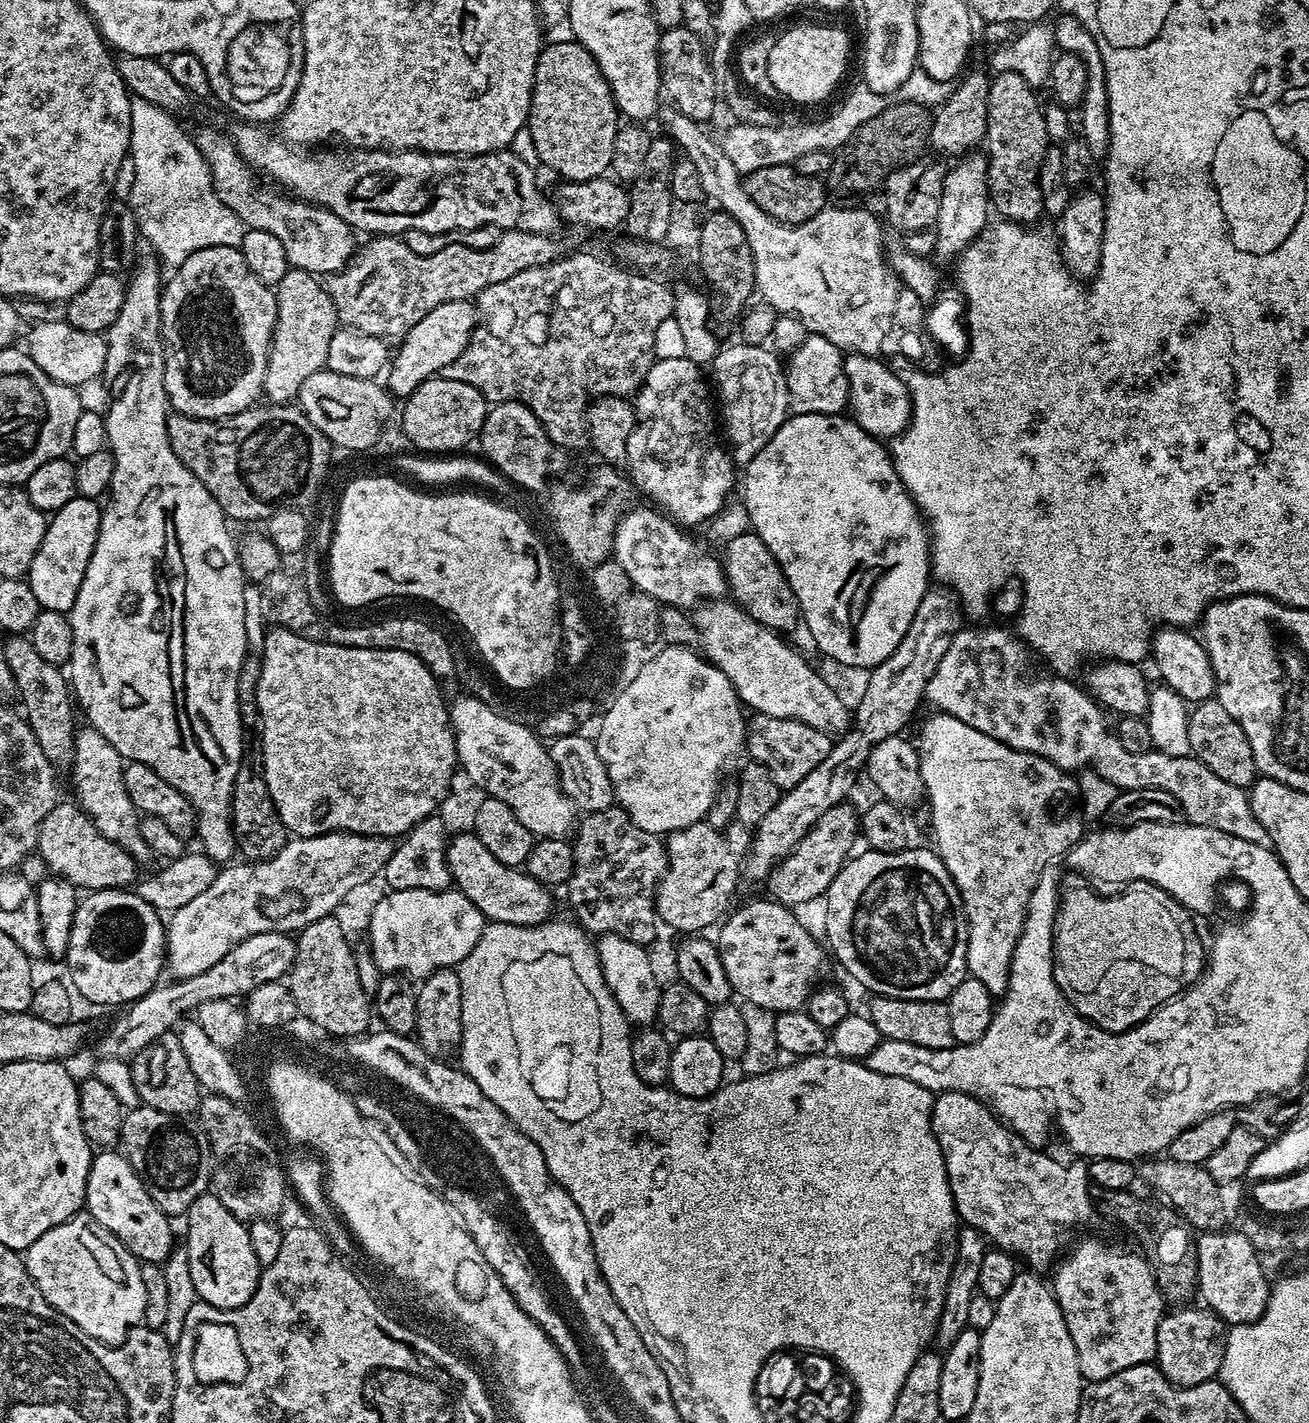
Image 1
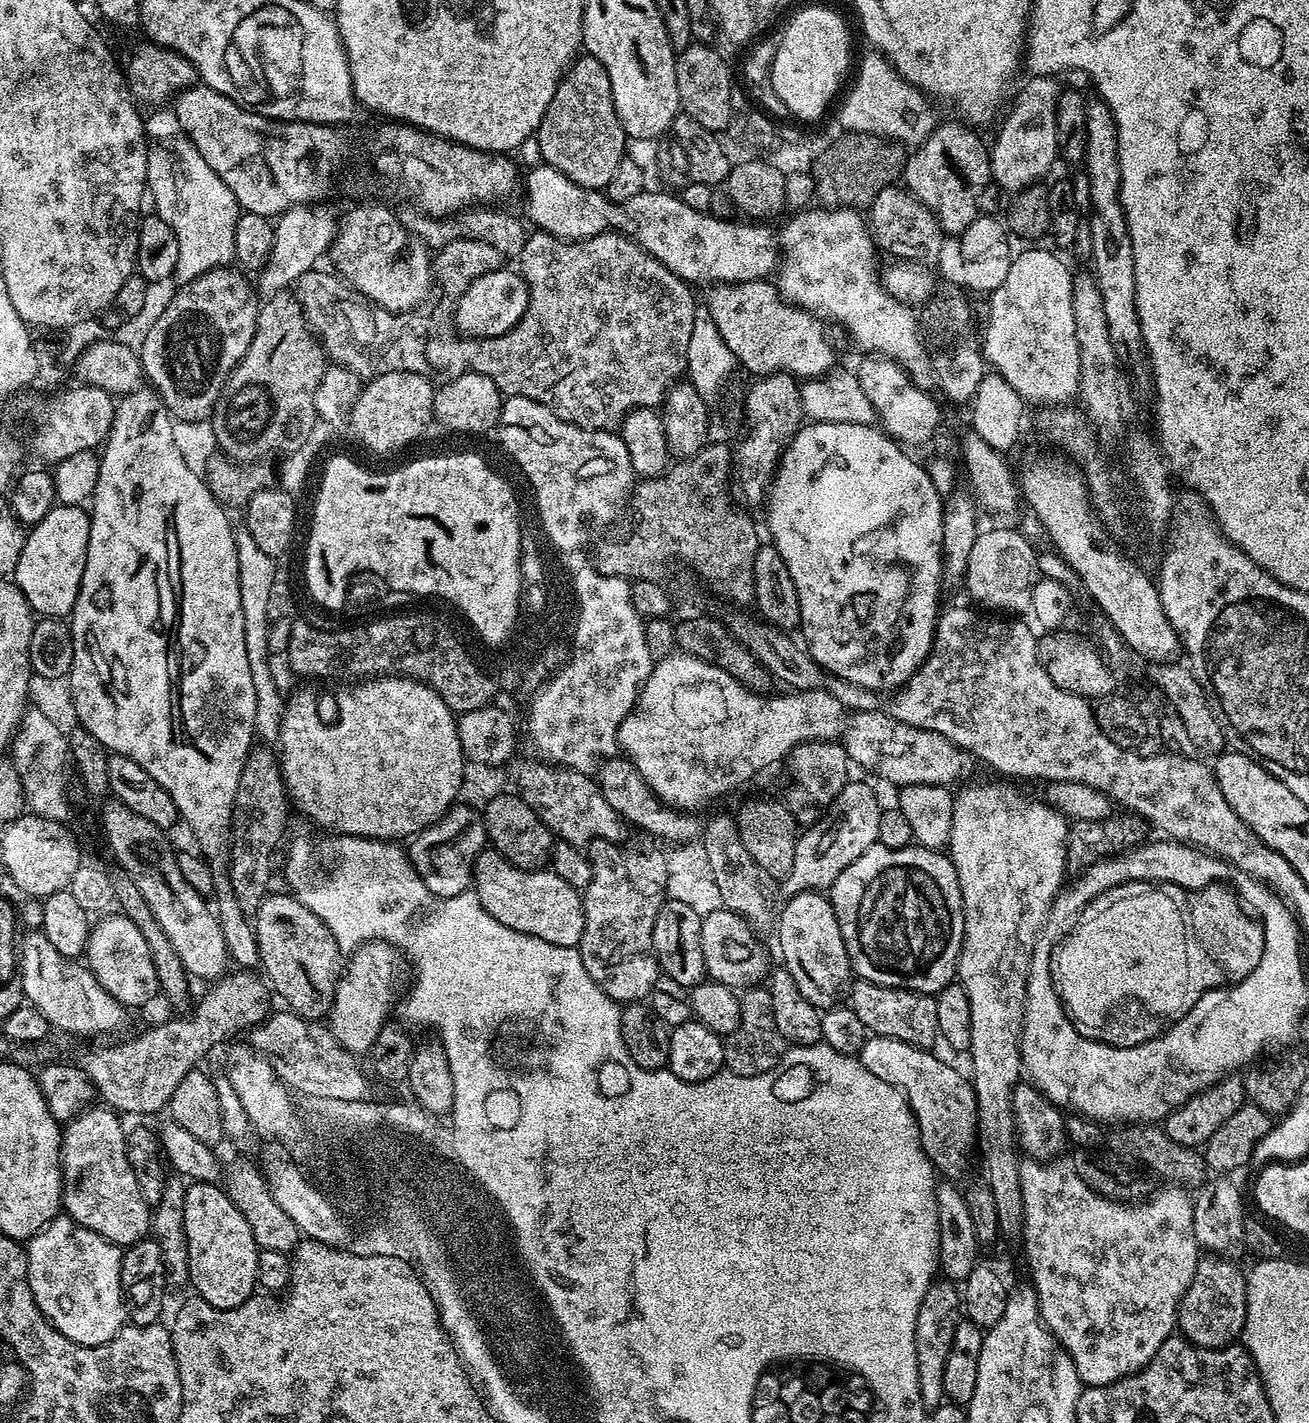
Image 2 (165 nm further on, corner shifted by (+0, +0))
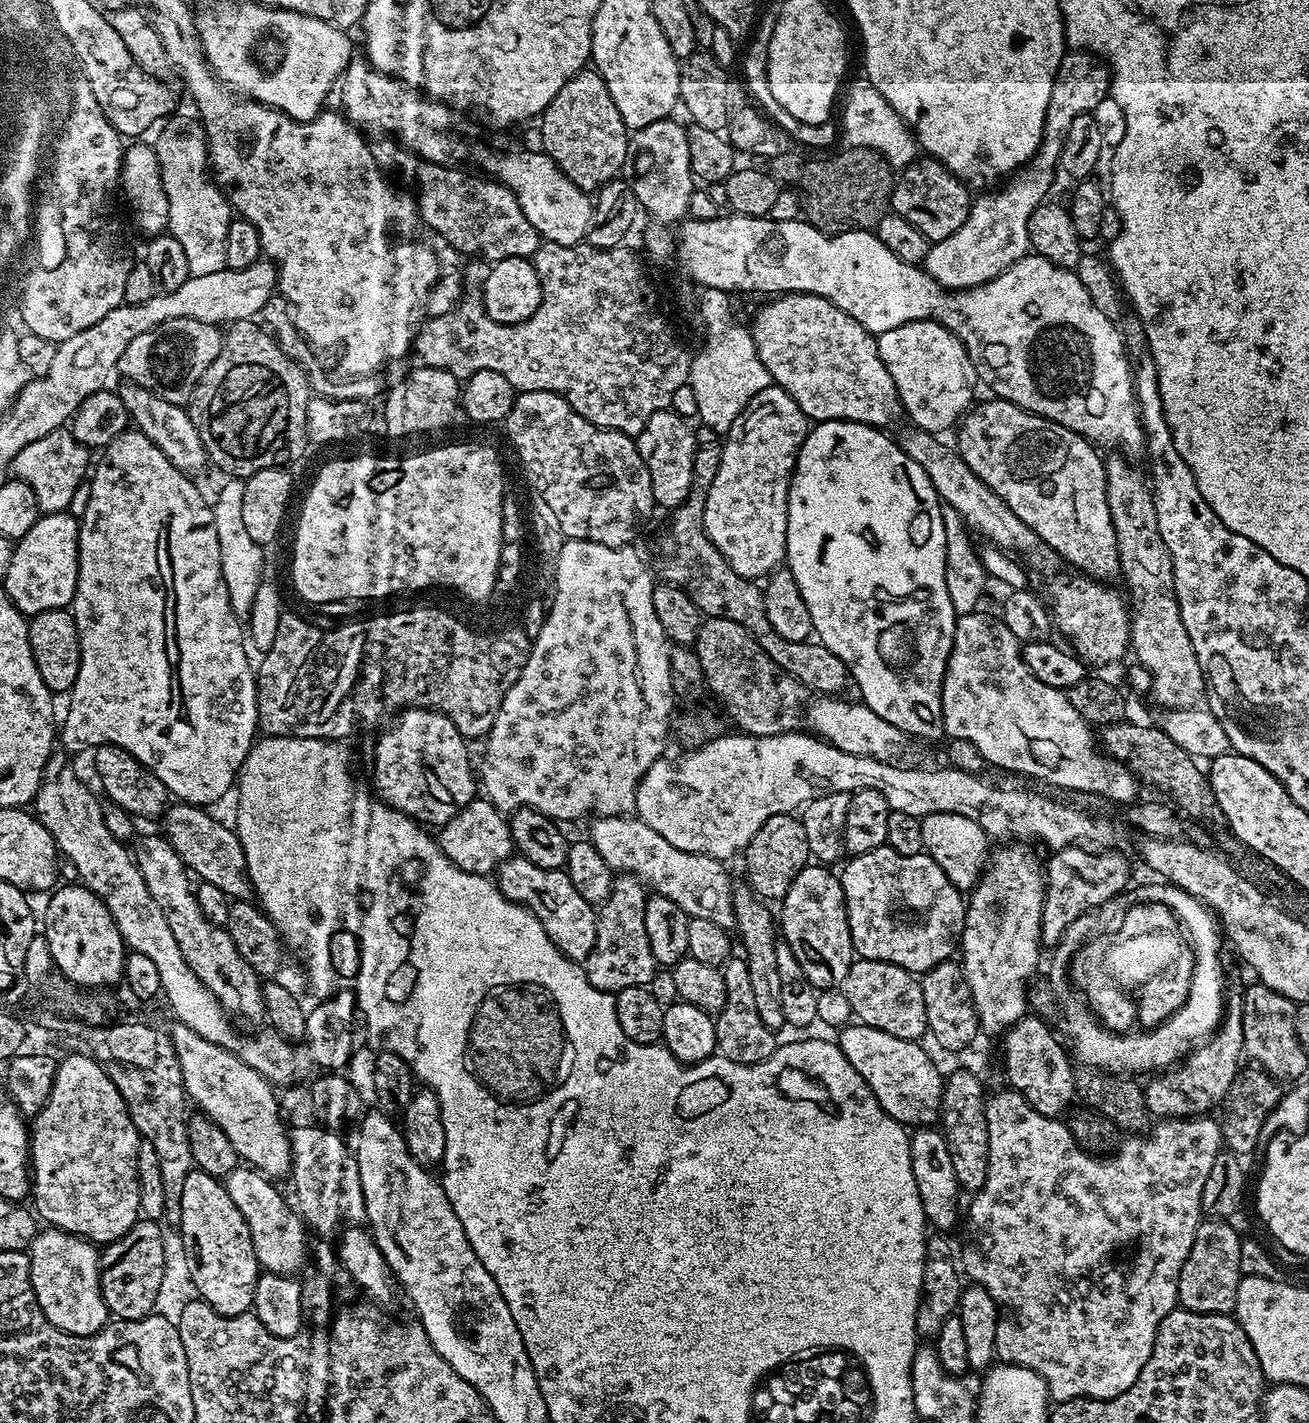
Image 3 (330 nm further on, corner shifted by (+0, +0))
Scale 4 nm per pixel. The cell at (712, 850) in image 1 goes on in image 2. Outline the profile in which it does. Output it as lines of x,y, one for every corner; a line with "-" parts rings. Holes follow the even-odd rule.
856,779
849,782
840,791
838,798
834,798
834,802
828,805
818,823
807,825
797,835
794,866
790,870
790,874
785,876
782,881
782,887
786,890
785,893
795,894
797,892
815,892
817,890
831,889
832,883
838,878
838,874
842,874
842,870
846,870
846,866
850,866
850,862
862,858
862,854
866,854
866,850
870,850
878,843
881,811
880,800
876,797
876,792
870,785
863,784
862,781

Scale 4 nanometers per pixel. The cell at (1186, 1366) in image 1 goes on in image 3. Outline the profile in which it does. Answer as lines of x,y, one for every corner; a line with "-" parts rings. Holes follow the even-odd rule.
1224,1218
1201,1219
1198,1230
1194,1234
1194,1246
1190,1246
1190,1254
1186,1254
1186,1262
1178,1278
1179,1307
1198,1314
1235,1313
1238,1286
1240,1285
1240,1241
1238,1234

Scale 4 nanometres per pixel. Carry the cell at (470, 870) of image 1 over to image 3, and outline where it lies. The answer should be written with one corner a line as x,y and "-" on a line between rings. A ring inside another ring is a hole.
513,854
500,863
494,873
494,883
507,900
528,908
542,922
542,930
567,960
583,962
594,950
597,909
574,890
567,871
558,868
534,866
525,856

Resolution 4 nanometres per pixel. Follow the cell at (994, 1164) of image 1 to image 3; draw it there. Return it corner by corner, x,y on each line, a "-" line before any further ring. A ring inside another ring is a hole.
859,1022
839,1029
838,1036
842,1054
862,1074
866,1086
870,1086
890,1118
905,1126
932,1126
939,1121
945,1077
934,1068
917,1041
894,1038

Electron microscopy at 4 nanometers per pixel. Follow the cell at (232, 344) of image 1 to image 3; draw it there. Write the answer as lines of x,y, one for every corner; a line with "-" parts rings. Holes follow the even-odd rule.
182,318
181,320
174,320
166,324
158,325
154,330
146,330
146,334
138,334
138,338
134,338
134,342
130,342
130,346
126,346
126,354
122,354
120,363
118,365
119,375
124,375
123,379
129,384
137,384
146,390
150,390
154,394
158,394
162,398
166,398
166,402
174,402
175,404
184,406
191,401
192,391
196,389
196,383
202,378
202,374
206,374
206,370
216,358
218,354
224,349
225,333
221,331
215,324
203,324
201,320
191,320
190,318

